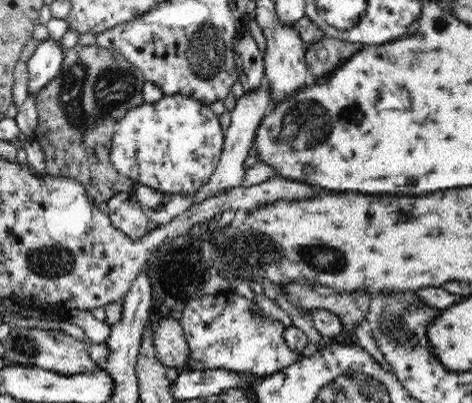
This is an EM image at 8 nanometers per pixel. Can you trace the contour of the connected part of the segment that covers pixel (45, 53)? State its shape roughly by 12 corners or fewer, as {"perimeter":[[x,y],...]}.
{"perimeter":[[59,41],[38,43],[27,61],[27,93],[36,97],[60,71]]}

